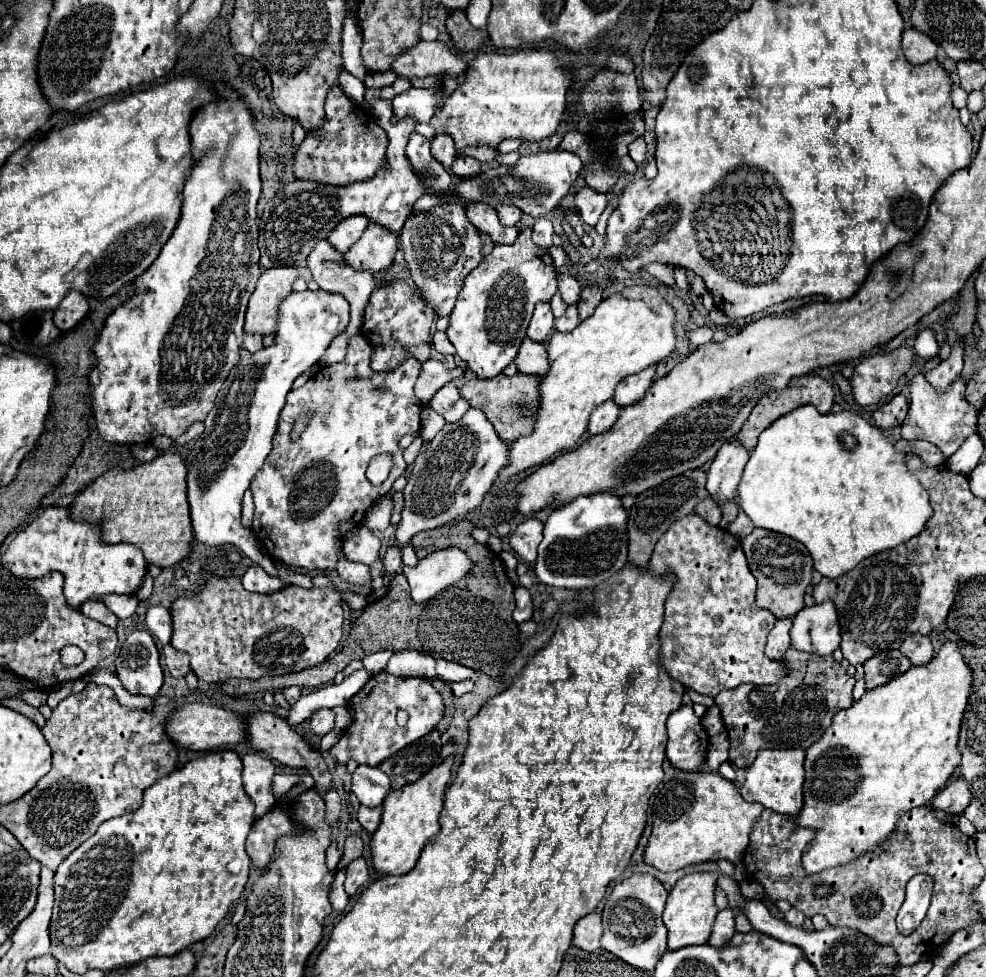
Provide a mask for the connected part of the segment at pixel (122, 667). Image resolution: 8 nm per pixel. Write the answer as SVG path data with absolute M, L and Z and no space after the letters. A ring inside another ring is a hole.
M133 631L115 659L115 675L133 695L155 697L163 685L163 669L151 633Z

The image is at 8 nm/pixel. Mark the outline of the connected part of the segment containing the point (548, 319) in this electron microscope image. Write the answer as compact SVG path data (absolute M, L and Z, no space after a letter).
M537 303L533 319L527 327L527 337L543 343L553 333L553 321L555 321L555 317L553 317L551 305L549 303Z

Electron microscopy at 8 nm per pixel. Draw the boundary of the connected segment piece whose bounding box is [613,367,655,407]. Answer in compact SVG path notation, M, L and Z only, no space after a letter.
M655 367L643 369L643 371L637 373L637 375L625 377L625 381L621 381L621 385L617 385L613 401L615 401L619 407L627 407L627 405L639 403L639 401L647 395L649 387L653 385L653 377L655 377Z

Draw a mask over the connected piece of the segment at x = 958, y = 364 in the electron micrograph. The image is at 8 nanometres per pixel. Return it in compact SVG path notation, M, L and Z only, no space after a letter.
M959 339L957 343L953 343L949 357L947 357L945 361L941 361L933 371L925 373L927 381L929 381L935 389L945 389L945 387L949 385L949 381L953 381L955 377L961 375L963 355L965 355L965 341Z

